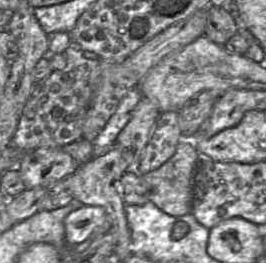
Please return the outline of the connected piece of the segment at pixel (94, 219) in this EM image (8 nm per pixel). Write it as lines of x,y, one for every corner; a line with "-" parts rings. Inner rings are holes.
84,205
65,219
65,242
74,246
87,240
105,222
106,212
100,206

